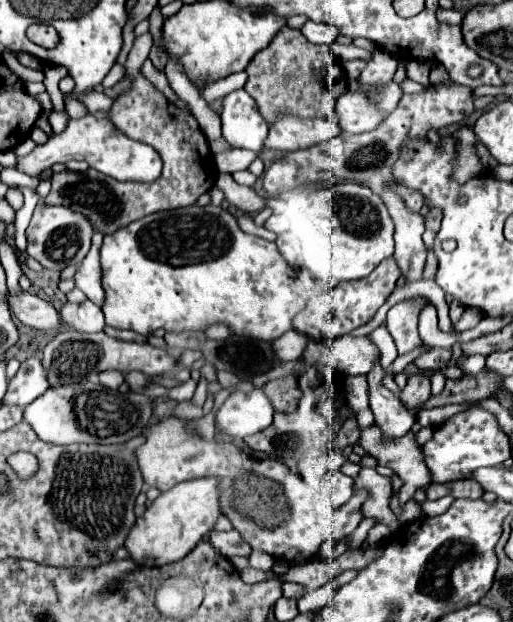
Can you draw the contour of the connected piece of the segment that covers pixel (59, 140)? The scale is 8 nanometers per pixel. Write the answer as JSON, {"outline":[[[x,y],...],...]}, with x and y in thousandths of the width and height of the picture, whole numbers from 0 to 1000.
{"outline":[[[177,183],[135,193],[131,206],[119,215],[99,219],[88,232],[72,235],[57,251],[33,254],[33,273],[76,283],[84,273],[99,270],[103,264],[127,264],[135,257],[166,257],[177,270],[224,286],[224,289],[251,289],[251,293],[298,293],[310,286],[314,270],[310,270],[310,248],[267,225],[248,222],[240,212],[224,206],[224,199],[209,190],[185,190]]]}

